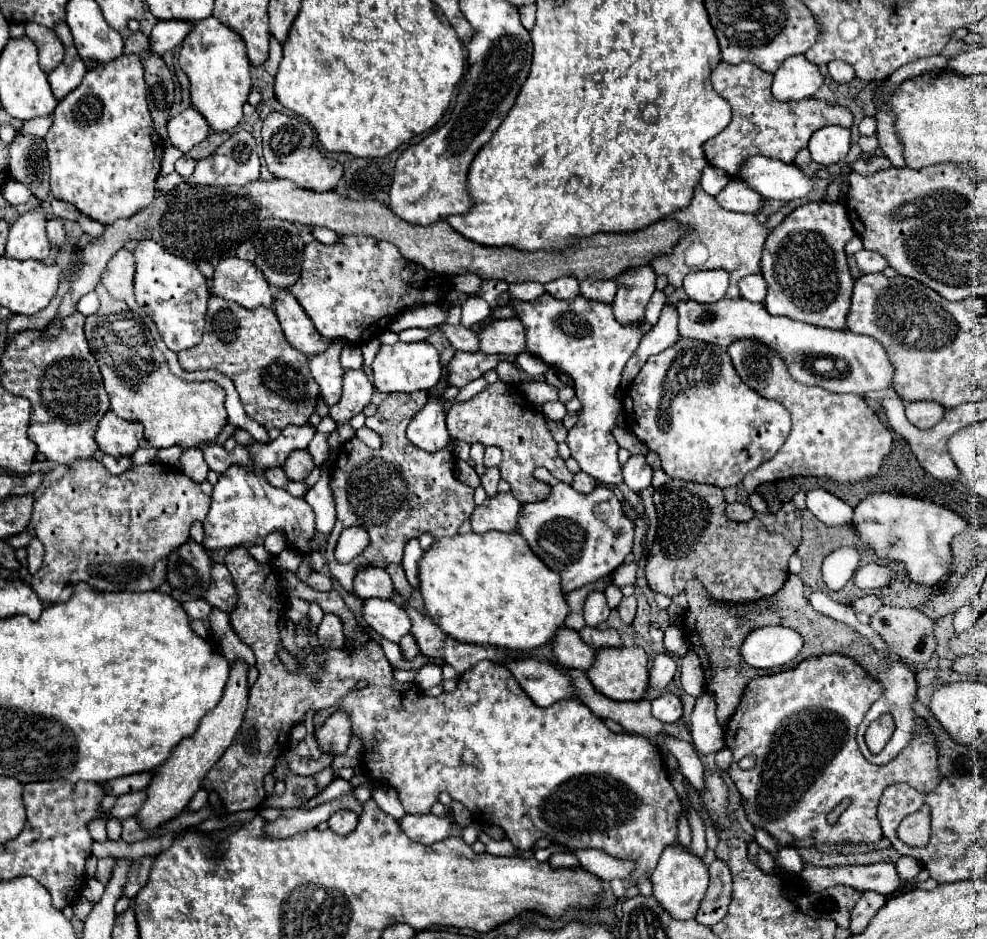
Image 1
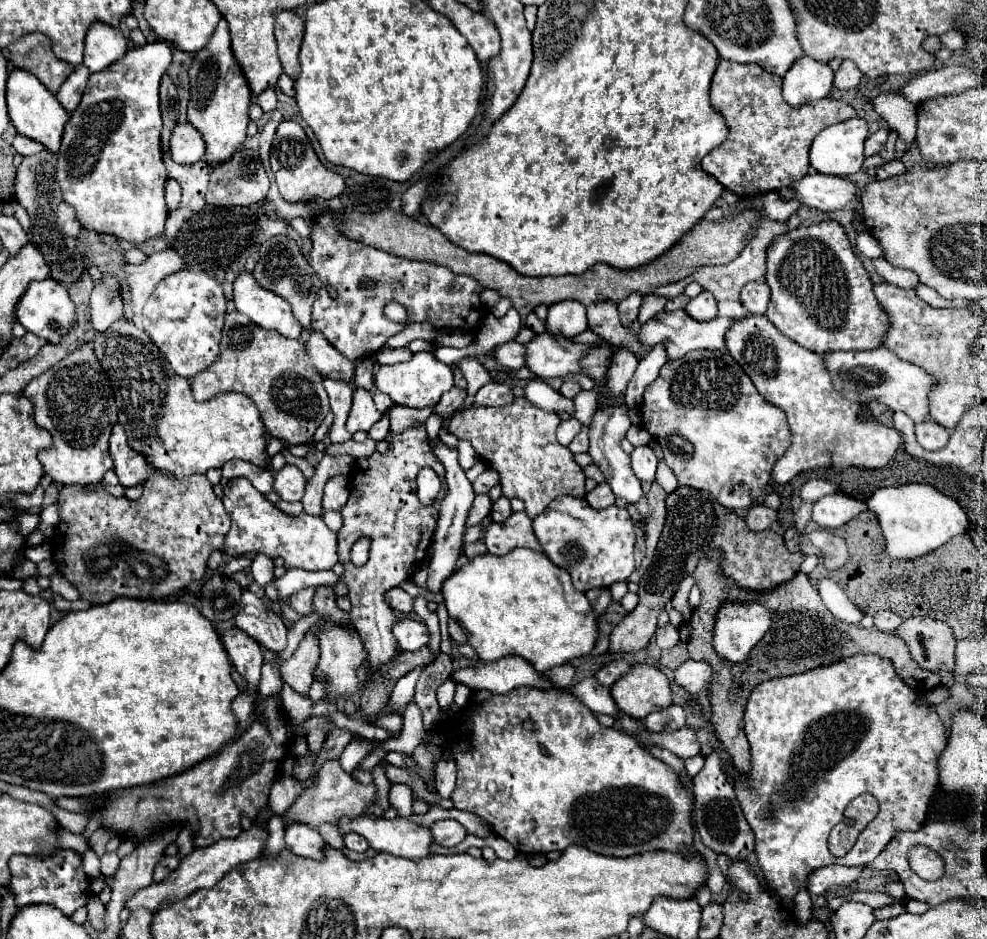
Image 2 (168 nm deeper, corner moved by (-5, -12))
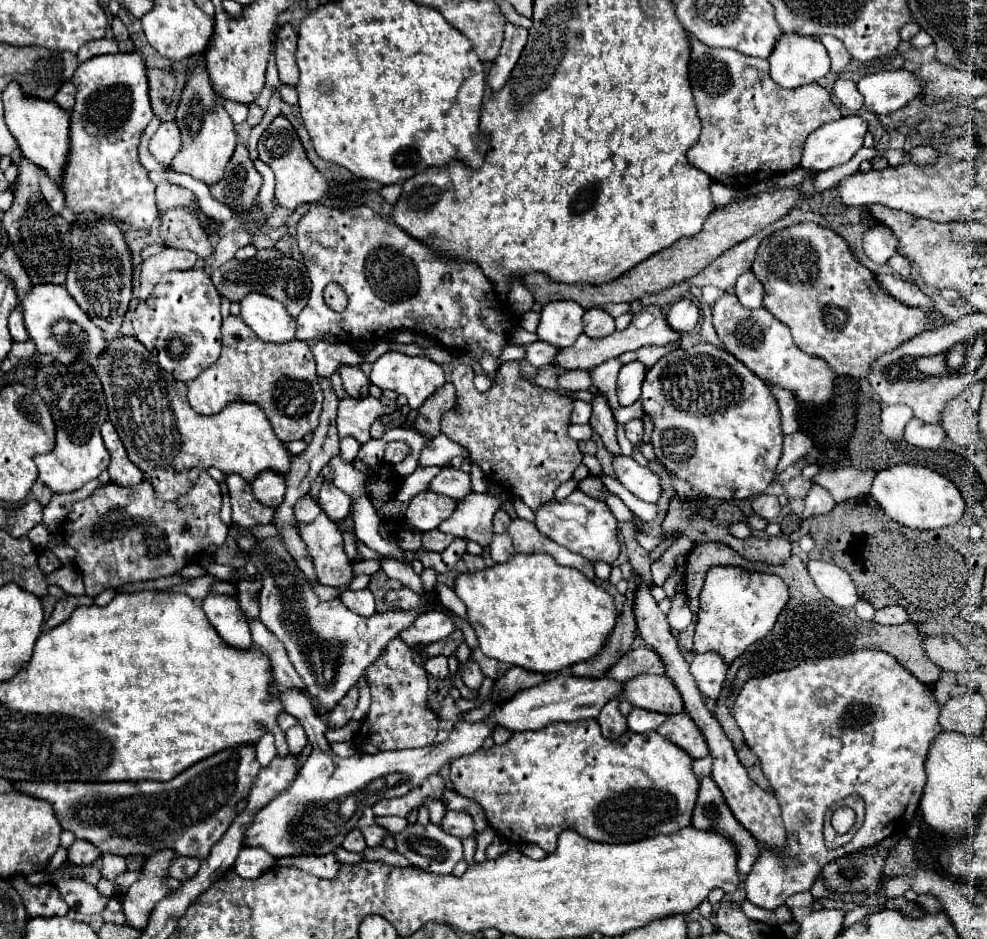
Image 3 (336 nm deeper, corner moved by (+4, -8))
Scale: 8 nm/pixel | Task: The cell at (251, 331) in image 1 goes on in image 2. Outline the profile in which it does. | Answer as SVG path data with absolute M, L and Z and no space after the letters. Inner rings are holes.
M227 312L219 358L191 380L191 390L199 402L219 392L241 392L259 408L271 436L301 444L315 434L329 412L329 398L321 382L323 376L311 366L303 342L283 338L275 330L263 330L239 312Z

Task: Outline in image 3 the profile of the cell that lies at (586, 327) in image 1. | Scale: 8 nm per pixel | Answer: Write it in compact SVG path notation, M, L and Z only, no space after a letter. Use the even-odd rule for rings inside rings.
M614 456L614 468L616 478L620 484L624 484L634 496L638 496L644 502L658 502L662 496L662 482L656 472L652 472L648 466L640 466L628 456Z

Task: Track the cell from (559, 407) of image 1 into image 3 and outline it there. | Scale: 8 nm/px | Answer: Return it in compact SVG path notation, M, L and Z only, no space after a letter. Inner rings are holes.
M572 424L572 426L568 426L568 434L574 438L574 440L590 440L592 438L592 426L590 424L582 424L582 426L578 426L578 424Z

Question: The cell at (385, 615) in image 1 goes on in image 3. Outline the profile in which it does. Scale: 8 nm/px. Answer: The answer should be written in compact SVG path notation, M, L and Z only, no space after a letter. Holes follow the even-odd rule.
M430 610L430 614L422 614L414 620L414 624L406 630L400 632L400 638L408 644L414 646L414 642L438 642L442 638L448 638L456 630L454 620L446 616L442 610Z

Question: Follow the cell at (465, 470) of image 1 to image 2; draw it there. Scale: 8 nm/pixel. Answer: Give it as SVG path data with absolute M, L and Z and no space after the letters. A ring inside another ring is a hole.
M477 494L473 500L473 506L469 510L469 518L467 518L467 526L479 524L485 516L489 516L491 512L491 500L487 494Z

